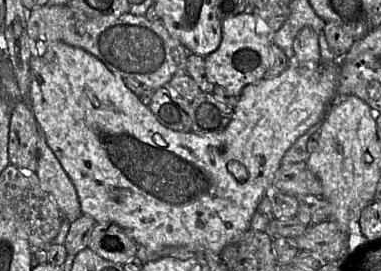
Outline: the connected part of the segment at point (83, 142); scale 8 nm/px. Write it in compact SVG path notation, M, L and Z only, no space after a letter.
M62 42L48 46L45 53L39 57L30 58L31 74L31 109L37 124L43 131L46 142L62 168L72 181L79 198L83 215L92 217L97 223L112 222L119 225L139 246L147 250L158 250L163 247L180 247L193 253L213 252L220 254L223 248L237 242L249 229L253 214L266 192L272 187L276 172L281 166L281 160L292 144L312 126L323 120L328 107L337 95L340 63L332 64L301 64L290 60L288 68L280 75L264 78L247 85L233 108L233 117L226 129L220 134L201 134L194 132L179 132L162 125L148 106L129 90L124 79L113 74L103 62L85 50L72 47Z

